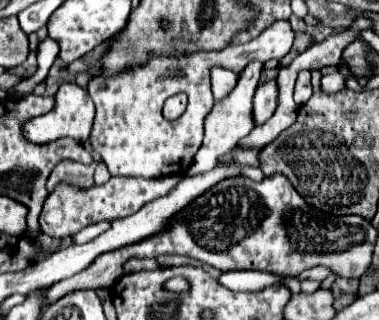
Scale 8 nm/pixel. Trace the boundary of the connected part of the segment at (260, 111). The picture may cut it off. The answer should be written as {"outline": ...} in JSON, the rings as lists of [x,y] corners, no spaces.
{"outline":[[[277,77],[271,79],[269,83],[259,85],[255,99],[253,99],[253,117],[257,125],[263,125],[277,109],[277,99],[279,99],[279,87],[277,87]]]}

